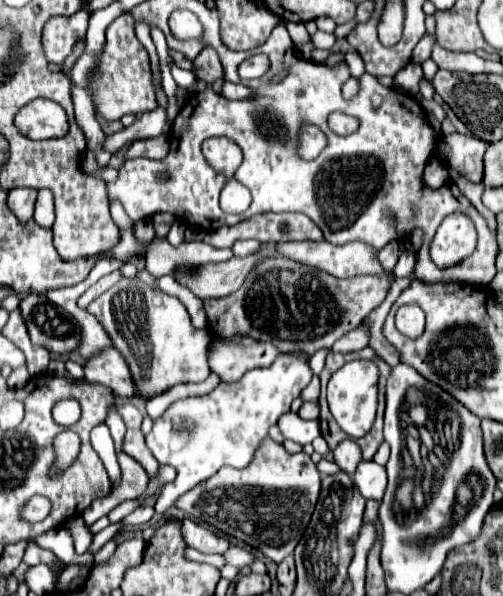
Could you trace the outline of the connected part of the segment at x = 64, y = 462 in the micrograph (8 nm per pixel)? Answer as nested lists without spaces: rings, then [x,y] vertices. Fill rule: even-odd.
[[[65,430],[65,432],[57,434],[55,440],[53,440],[53,450],[55,450],[57,460],[55,460],[55,466],[51,470],[55,470],[55,472],[67,470],[71,466],[71,462],[75,462],[79,448],[81,448],[81,440],[75,432]]]

